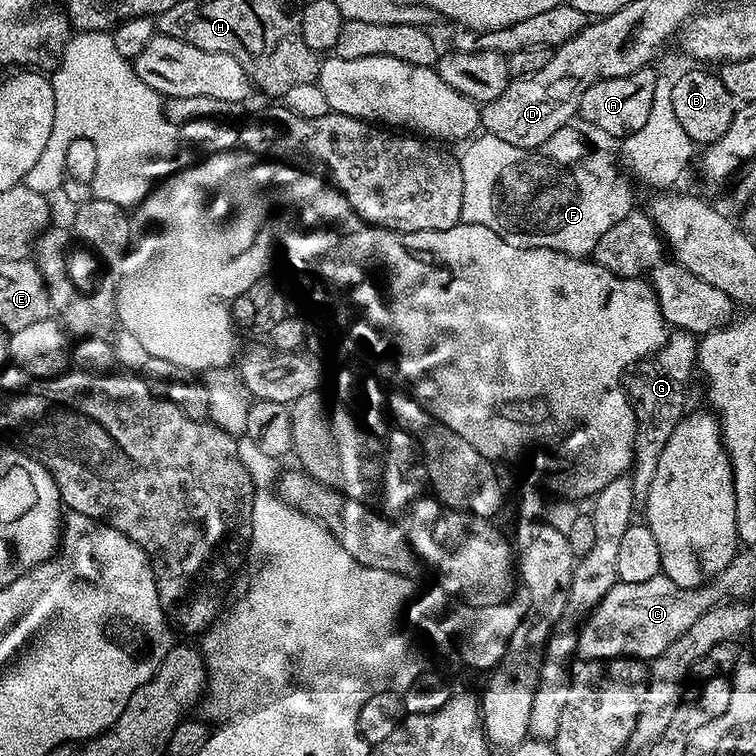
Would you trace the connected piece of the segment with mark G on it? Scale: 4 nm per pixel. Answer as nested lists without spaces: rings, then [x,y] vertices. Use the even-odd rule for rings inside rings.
[[[683,330],[669,331],[666,342],[643,366],[637,367],[636,384],[628,384],[626,391],[628,401],[632,404],[636,425],[634,426],[634,450],[632,451],[632,466],[630,475],[632,478],[632,489],[634,490],[634,502],[637,506],[642,506],[648,497],[650,482],[654,482],[654,473],[658,467],[658,457],[661,456],[662,450],[666,450],[666,442],[670,442],[670,434],[674,434],[674,426],[684,419],[686,407],[684,403],[688,400],[688,383],[692,380],[692,372],[697,371],[696,366],[696,345],[697,337],[691,332]]]

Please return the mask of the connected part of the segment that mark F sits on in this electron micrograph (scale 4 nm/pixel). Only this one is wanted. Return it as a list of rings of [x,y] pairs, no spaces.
[[[569,126],[558,130],[537,148],[510,146],[510,142],[487,134],[469,139],[468,149],[458,156],[462,166],[461,221],[494,230],[510,246],[549,248],[577,258],[591,254],[594,246],[598,246],[598,238],[633,212],[634,204],[632,192],[624,181],[625,173],[616,169],[615,162],[606,153],[591,148],[574,129]]]

